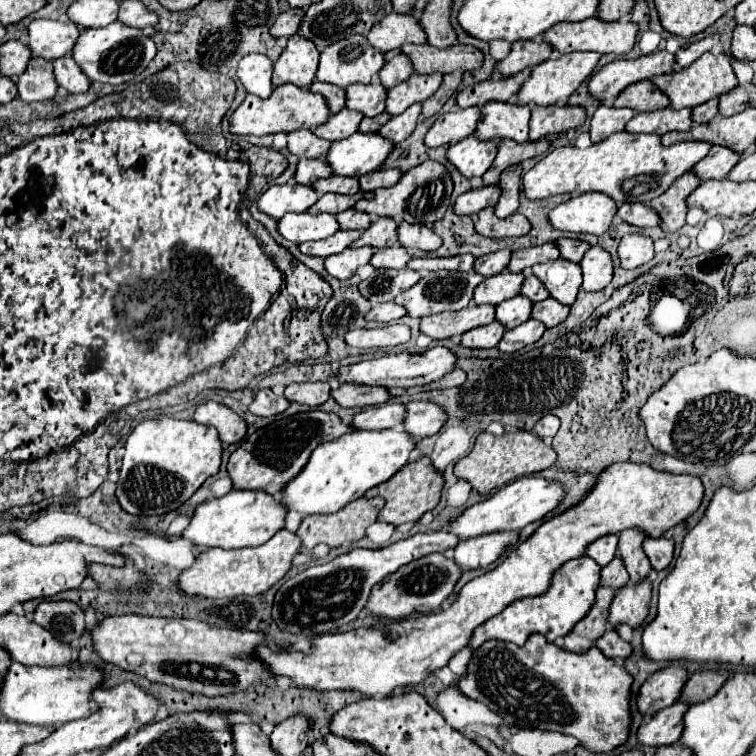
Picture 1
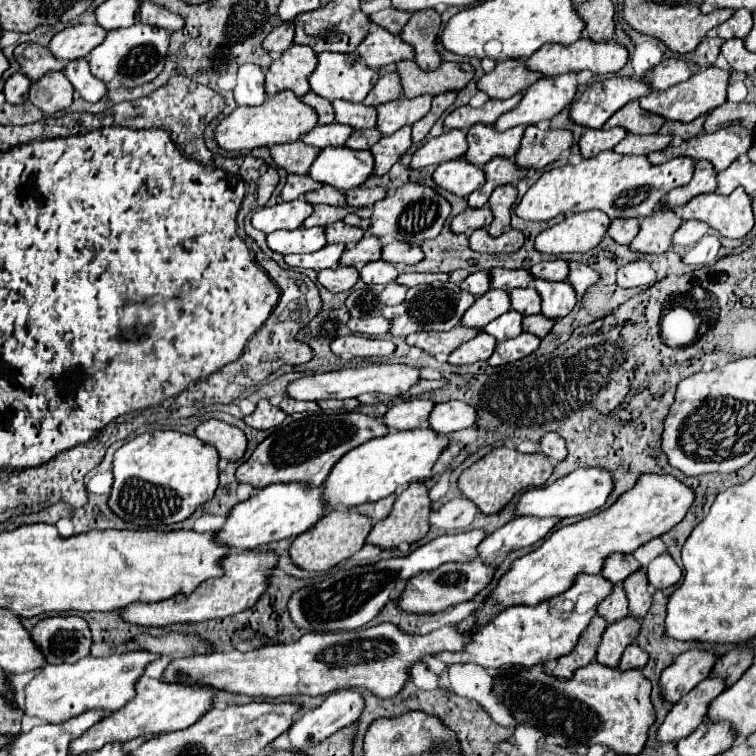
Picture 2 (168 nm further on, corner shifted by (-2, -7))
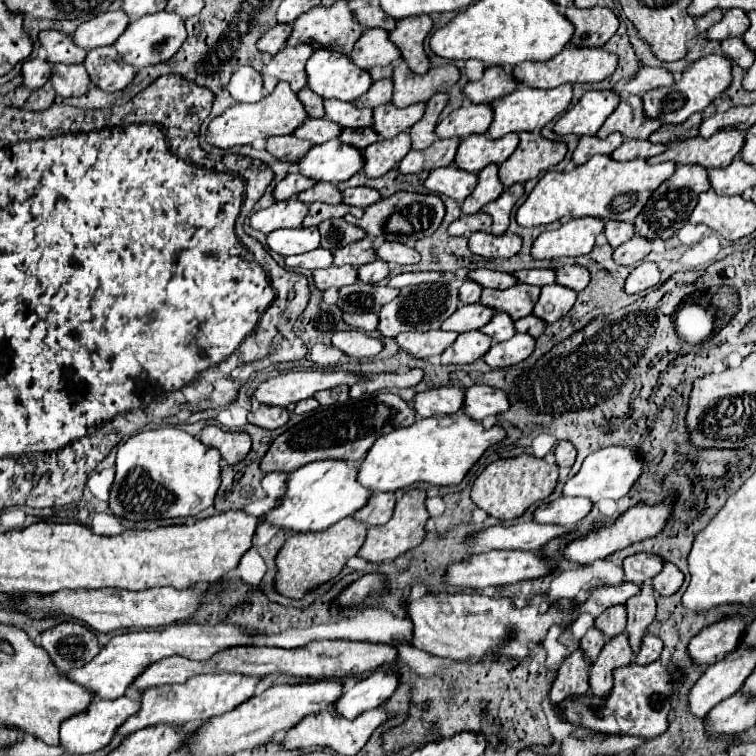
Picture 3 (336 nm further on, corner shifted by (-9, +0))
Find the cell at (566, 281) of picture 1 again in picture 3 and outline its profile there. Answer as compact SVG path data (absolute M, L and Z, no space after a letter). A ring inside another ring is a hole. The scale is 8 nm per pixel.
M558 283L544 285L540 299L534 307L534 315L544 319L546 323L554 323L572 309L572 305L576 303L576 295L578 293L574 289L562 287Z

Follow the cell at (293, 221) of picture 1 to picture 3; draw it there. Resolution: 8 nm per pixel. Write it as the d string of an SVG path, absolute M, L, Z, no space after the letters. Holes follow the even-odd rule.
M296 227L296 229L278 229L268 235L268 247L274 253L284 257L298 255L320 247L318 227Z

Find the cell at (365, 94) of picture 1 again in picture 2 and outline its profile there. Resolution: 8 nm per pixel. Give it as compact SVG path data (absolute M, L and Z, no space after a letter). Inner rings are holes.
M335 100L331 102L335 110L335 122L353 126L353 130L361 128L373 128L377 122L377 110L365 104L353 104L347 100Z

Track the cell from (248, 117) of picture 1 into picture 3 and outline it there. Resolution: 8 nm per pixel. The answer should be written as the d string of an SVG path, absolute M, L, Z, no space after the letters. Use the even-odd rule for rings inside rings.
M286 81L278 83L276 89L260 99L258 103L236 103L226 109L220 117L212 119L206 131L206 141L220 149L230 149L236 145L250 145L256 139L268 139L274 135L290 135L308 119L306 109L298 95L290 89Z

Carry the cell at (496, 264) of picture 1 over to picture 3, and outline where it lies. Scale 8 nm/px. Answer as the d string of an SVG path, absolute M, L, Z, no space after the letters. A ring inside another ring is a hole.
M466 279L462 285L460 285L460 303L478 303L482 295L482 285L472 281L472 279Z

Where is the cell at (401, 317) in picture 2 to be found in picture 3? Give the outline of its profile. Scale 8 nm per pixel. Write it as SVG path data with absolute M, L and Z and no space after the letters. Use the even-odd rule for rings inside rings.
M422 283L414 287L400 289L400 295L386 303L380 309L380 325L378 331L384 337L396 337L402 331L430 331L440 329L442 321L446 321L458 309L458 285L452 283Z

